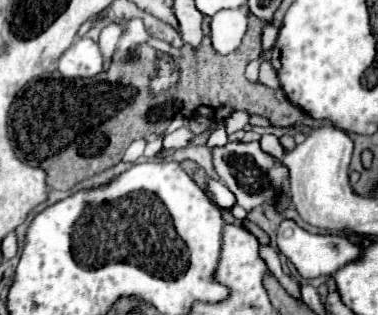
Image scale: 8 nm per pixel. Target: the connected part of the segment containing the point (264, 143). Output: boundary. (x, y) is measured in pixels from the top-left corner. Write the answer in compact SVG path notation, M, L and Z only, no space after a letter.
M263 134L261 140L259 140L259 144L261 144L263 152L269 152L269 156L273 156L277 160L281 160L283 154L285 154L283 148L281 148L281 144L279 144L279 140L273 134Z

